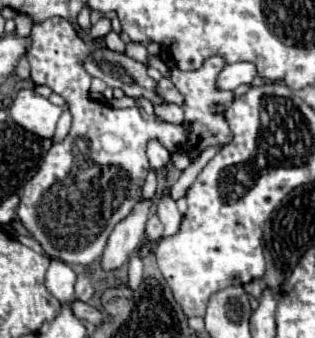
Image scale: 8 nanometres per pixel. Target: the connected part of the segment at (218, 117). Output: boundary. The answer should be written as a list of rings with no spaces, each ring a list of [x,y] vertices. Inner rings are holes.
[[[212,55],[210,59],[206,59],[206,63],[202,63],[202,67],[198,71],[182,71],[178,67],[172,69],[172,83],[176,85],[176,89],[184,95],[184,121],[182,127],[186,129],[188,137],[182,143],[182,151],[188,153],[190,161],[194,163],[200,155],[200,149],[204,147],[212,147],[212,145],[228,145],[232,141],[232,131],[224,119],[224,111],[232,105],[234,101],[234,91],[220,91],[216,87],[216,79],[222,71],[222,67],[226,67],[226,61],[220,55]]]

